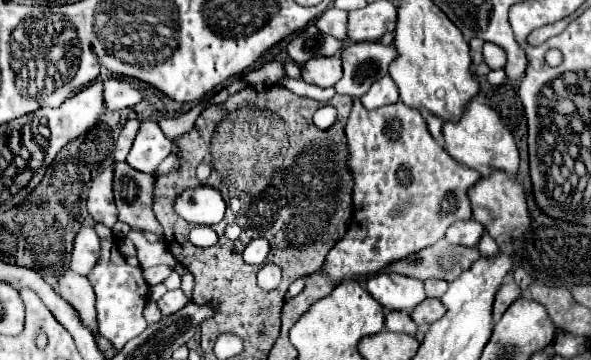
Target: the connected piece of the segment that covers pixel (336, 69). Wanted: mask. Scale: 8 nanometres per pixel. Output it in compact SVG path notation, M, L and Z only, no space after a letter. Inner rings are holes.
M333 55L329 59L309 59L309 63L303 65L301 77L305 83L319 85L319 87L333 87L341 77L341 57Z

